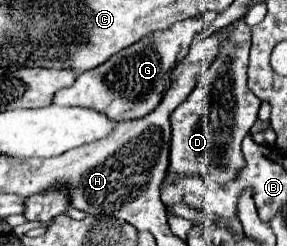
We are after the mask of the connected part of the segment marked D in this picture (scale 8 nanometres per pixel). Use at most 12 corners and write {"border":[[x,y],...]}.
{"border":[[249,26],[171,114],[169,172],[223,184],[261,100],[247,86]]}

